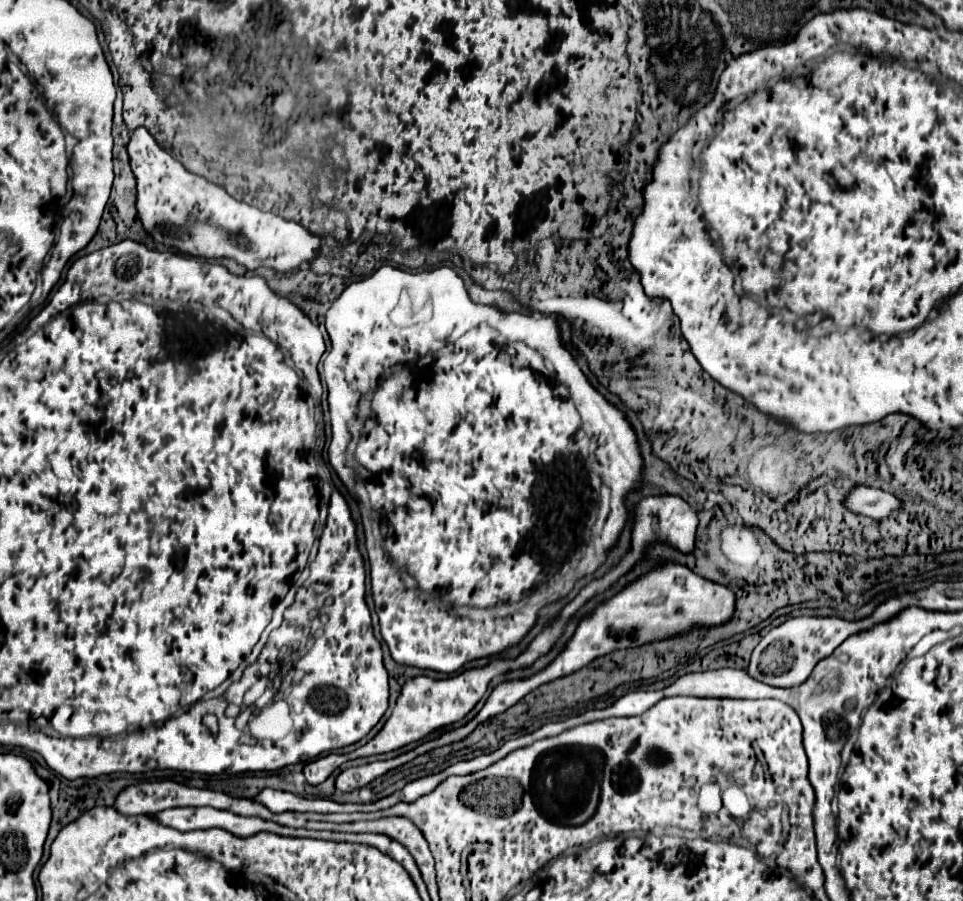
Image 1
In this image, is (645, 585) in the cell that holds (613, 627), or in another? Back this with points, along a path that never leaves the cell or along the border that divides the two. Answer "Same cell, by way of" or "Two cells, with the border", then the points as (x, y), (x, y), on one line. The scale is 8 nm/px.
Same cell, by way of (626, 608)

